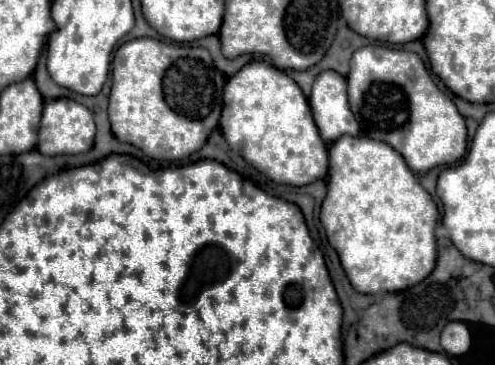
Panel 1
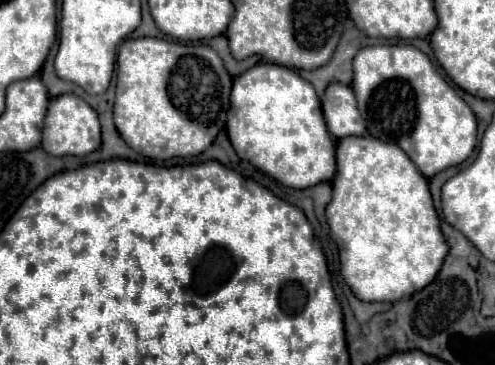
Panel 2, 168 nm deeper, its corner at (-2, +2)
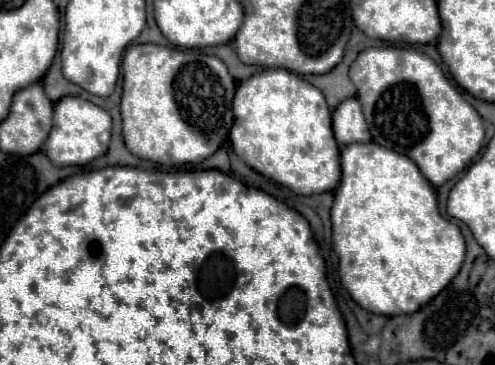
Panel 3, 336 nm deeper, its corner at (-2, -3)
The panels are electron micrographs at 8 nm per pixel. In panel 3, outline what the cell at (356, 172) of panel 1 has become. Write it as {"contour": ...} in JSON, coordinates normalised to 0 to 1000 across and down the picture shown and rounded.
{"contour":[[[709,392],[689,408],[689,507],[669,573],[673,682],[685,699],[685,759],[705,808],[758,863],[830,863],[887,808],[923,753],[939,710],[931,627],[891,595],[883,534],[846,458],[822,430],[762,392]]]}

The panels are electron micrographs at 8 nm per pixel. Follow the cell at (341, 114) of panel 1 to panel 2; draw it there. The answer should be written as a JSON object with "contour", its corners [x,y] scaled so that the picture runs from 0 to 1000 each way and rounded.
{"contour":[[[673,225],[661,236],[653,263],[653,318],[673,378],[697,373],[729,373],[737,362],[737,340],[725,318],[717,258],[705,236],[689,236]]]}

